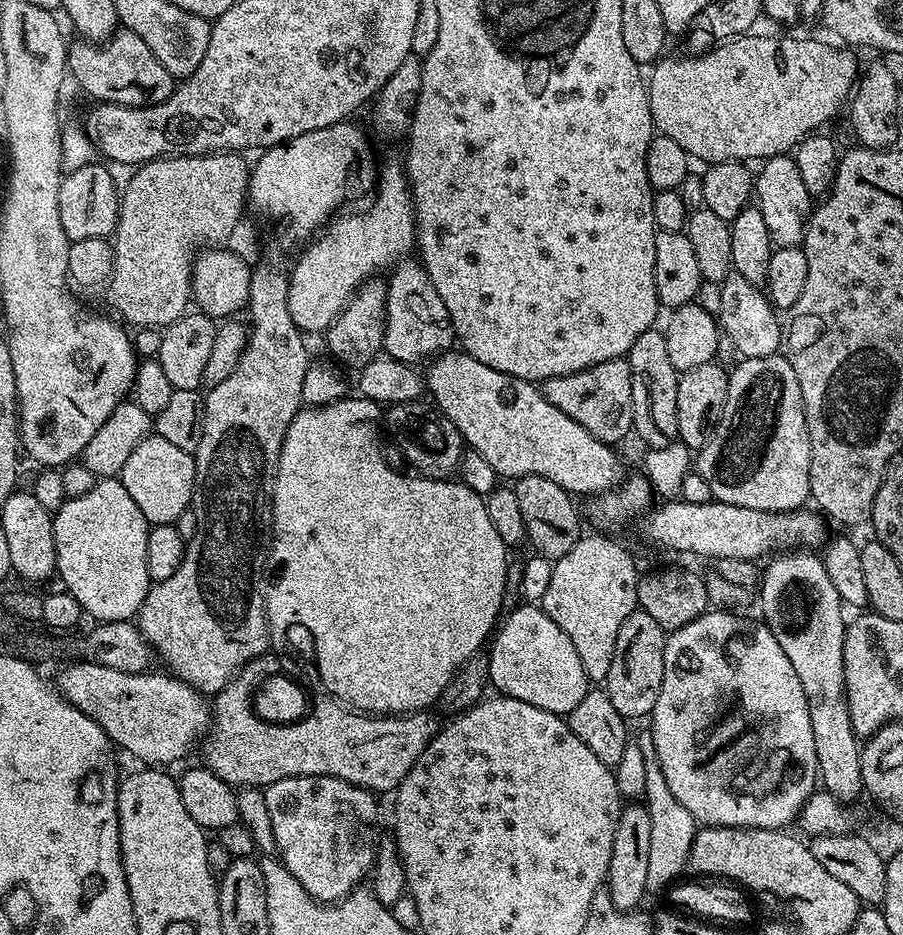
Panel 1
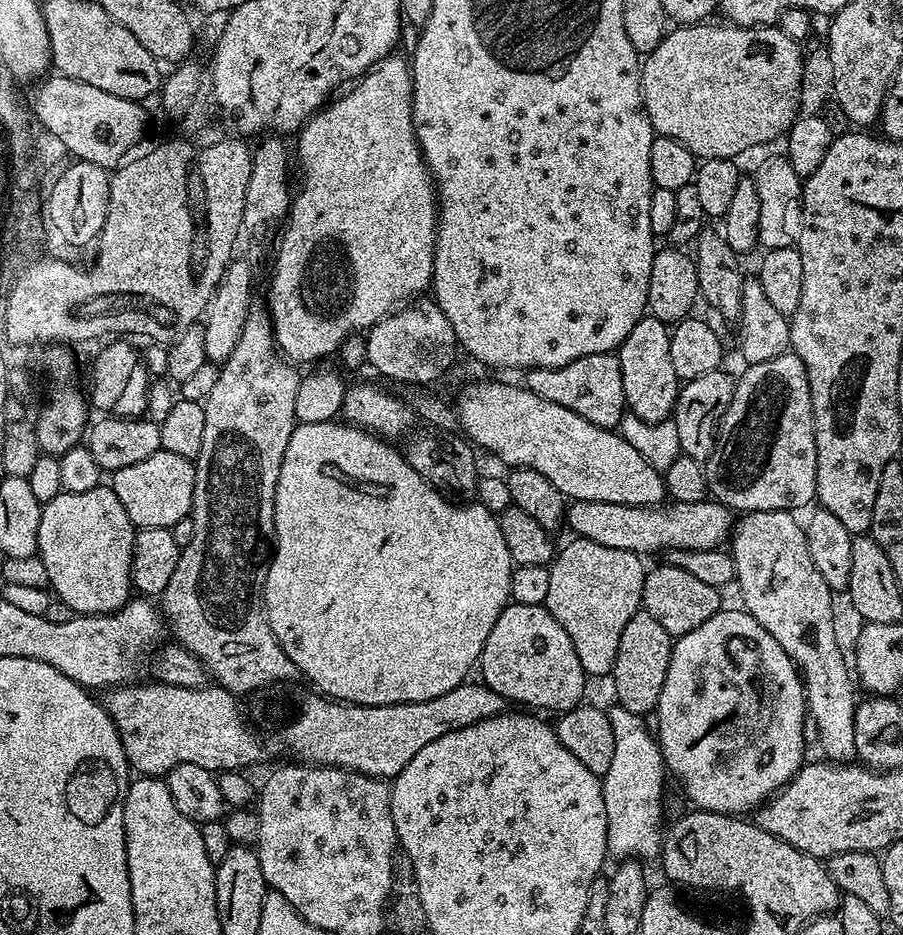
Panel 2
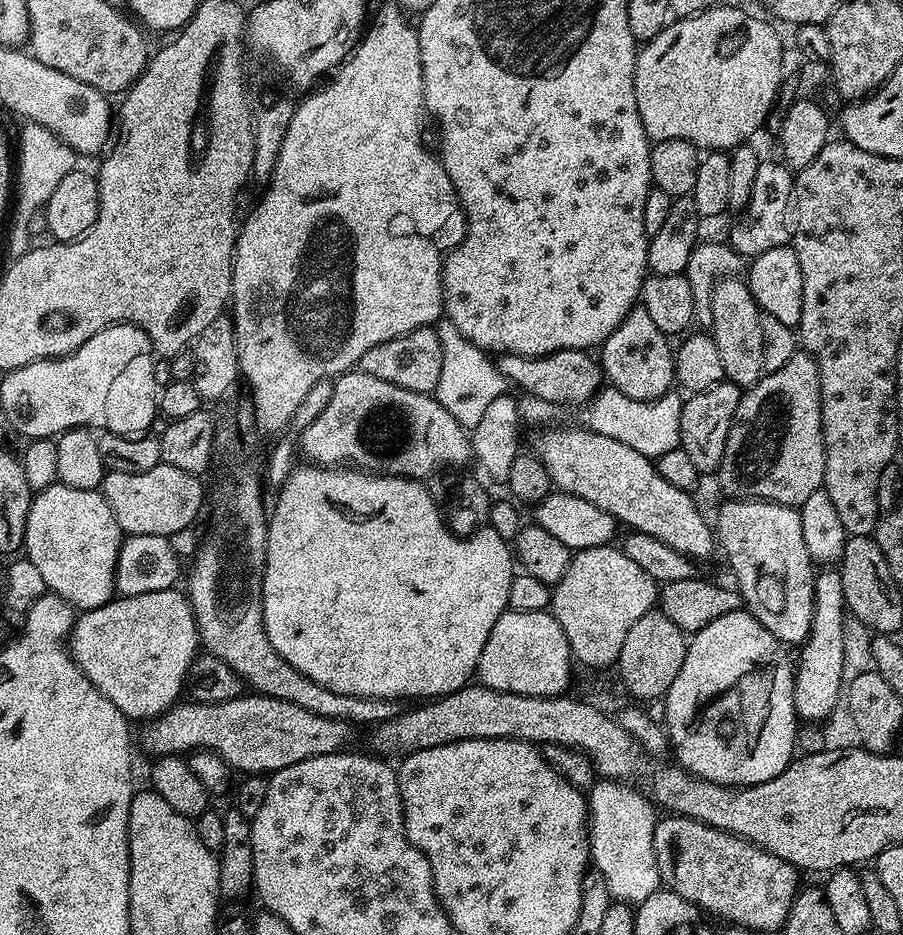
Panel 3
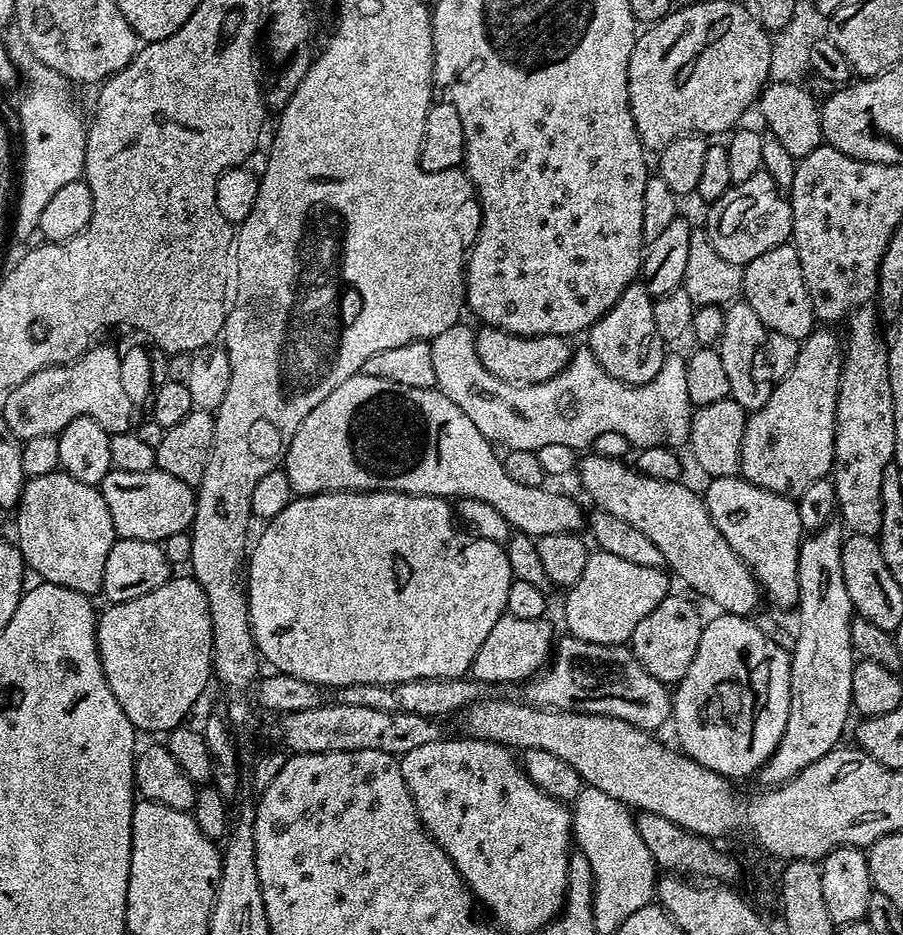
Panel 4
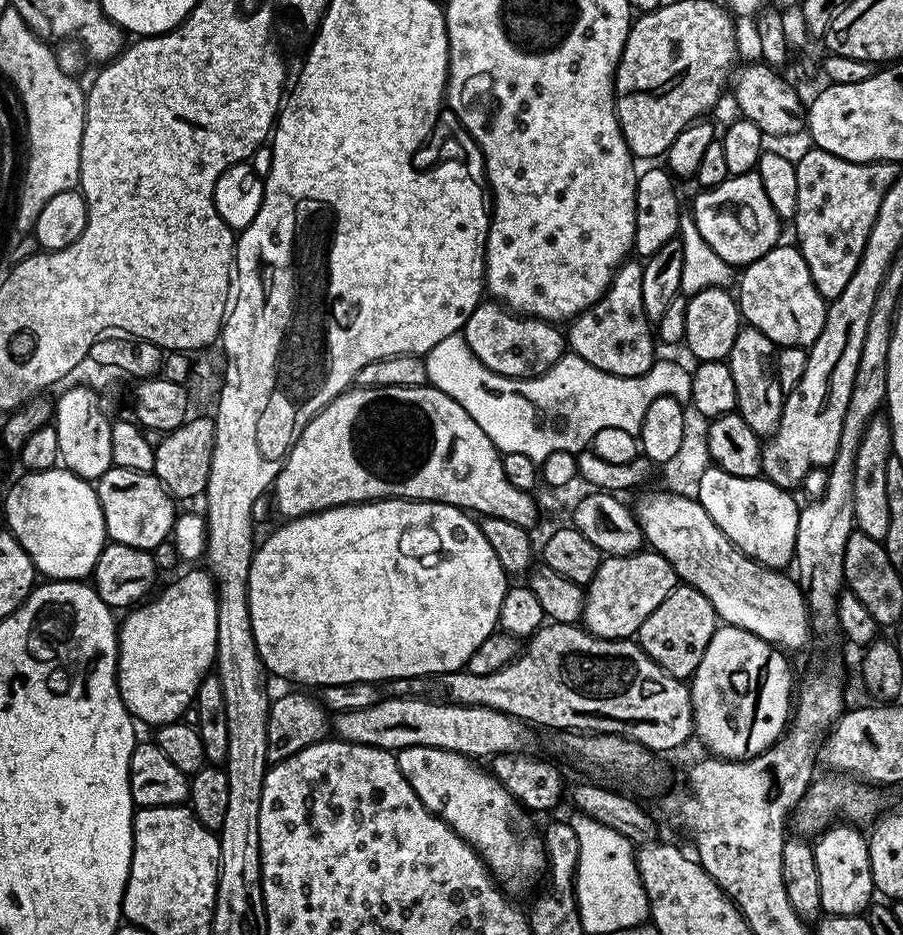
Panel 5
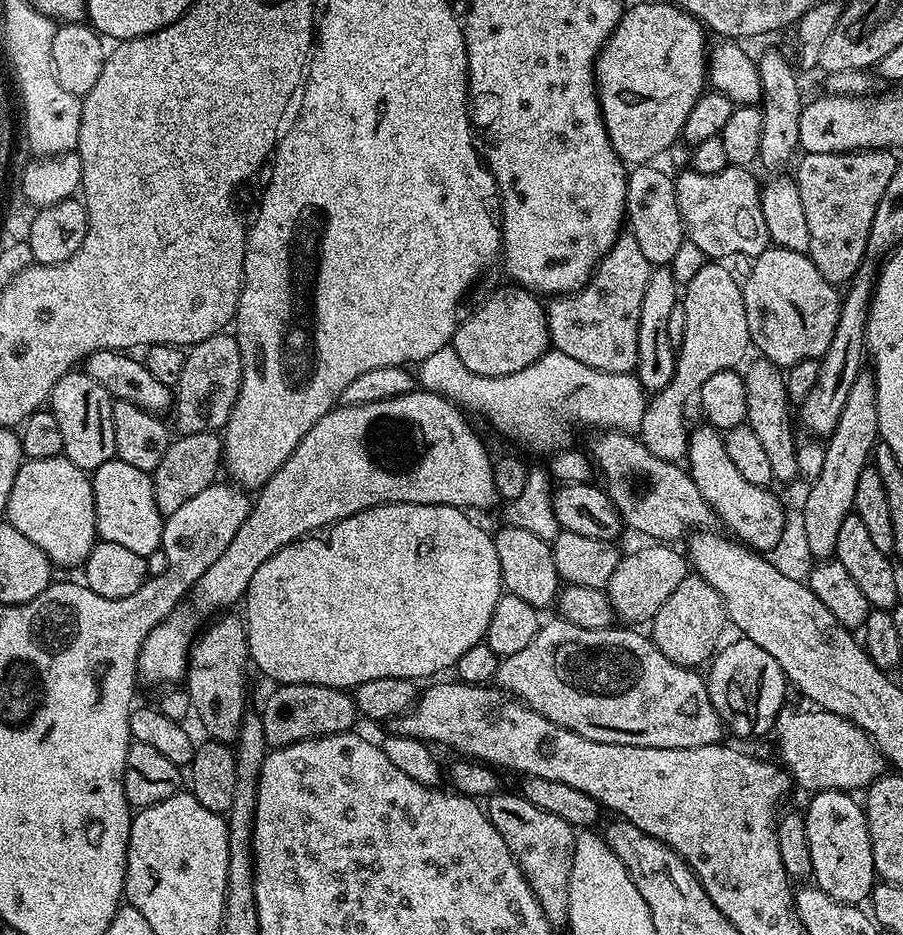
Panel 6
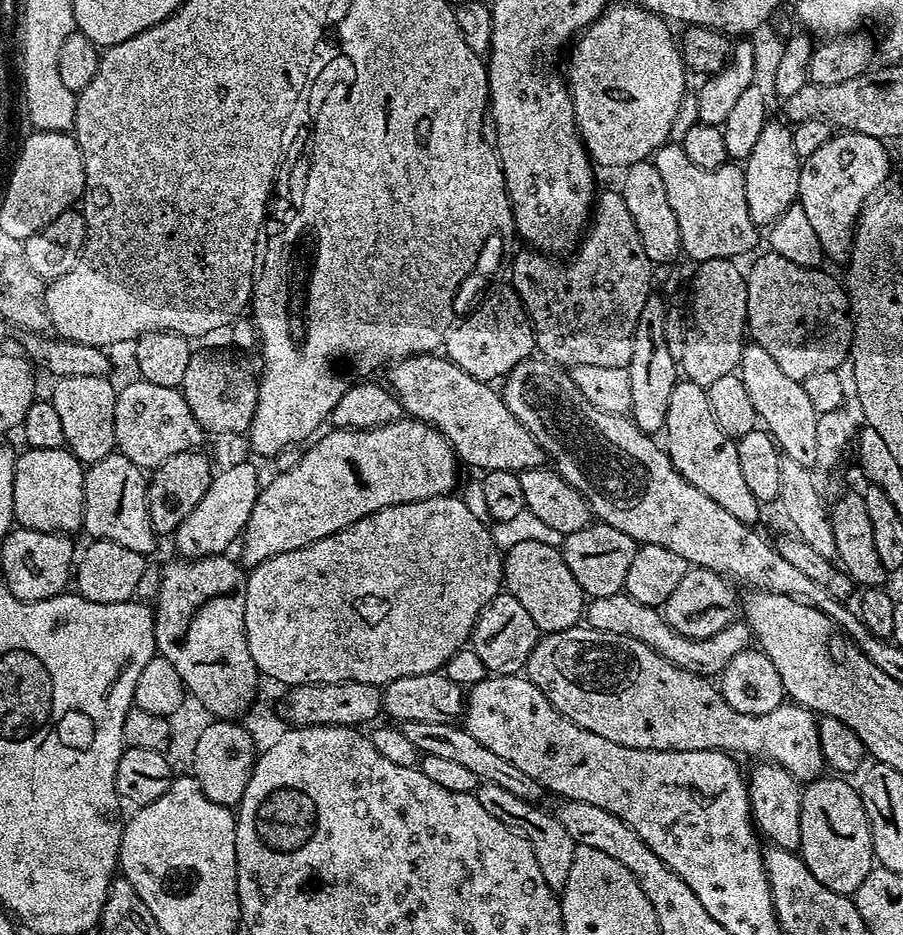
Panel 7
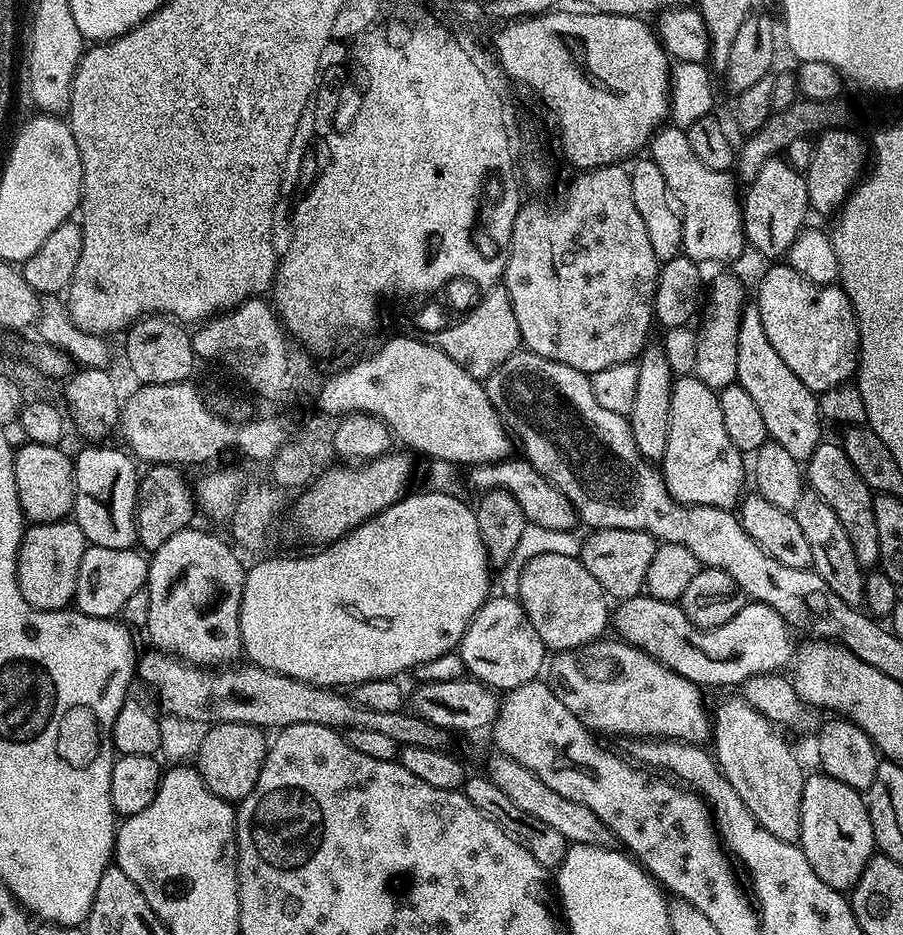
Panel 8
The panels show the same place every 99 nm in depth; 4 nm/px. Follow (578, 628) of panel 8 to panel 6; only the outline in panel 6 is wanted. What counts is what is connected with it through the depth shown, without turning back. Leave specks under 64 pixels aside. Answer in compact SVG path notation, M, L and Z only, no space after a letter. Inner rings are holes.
M518 526L501 527L500 533L495 533L496 549L498 550L498 566L500 567L500 583L503 591L510 596L522 598L522 602L530 602L537 610L545 610L557 603L562 581L554 566L554 554L549 541L538 538L538 534L530 534L530 530L522 530Z

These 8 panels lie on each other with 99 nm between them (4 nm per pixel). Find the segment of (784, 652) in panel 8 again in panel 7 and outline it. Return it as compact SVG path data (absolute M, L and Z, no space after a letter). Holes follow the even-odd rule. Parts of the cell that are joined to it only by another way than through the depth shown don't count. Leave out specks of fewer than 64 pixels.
M624 592L610 594L610 598L589 599L584 609L583 619L586 621L587 627L594 630L602 630L606 634L626 634L630 638L638 638L638 642L646 642L646 646L650 646L650 650L654 650L674 666L709 678L719 677L724 667L736 655L749 651L754 640L747 623L744 622L728 624L721 632L710 638L701 640L686 638L682 634L678 634L678 630L674 630L670 626L670 622L666 622L660 608L651 608L642 602L634 602L634 598L630 598Z

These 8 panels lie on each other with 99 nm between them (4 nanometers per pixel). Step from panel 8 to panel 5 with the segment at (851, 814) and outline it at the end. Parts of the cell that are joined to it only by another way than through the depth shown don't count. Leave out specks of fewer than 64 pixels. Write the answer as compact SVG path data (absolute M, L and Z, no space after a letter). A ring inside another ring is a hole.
M836 822L815 837L818 883L822 889L822 908L828 914L860 914L874 900L870 858L866 854L866 836L848 822Z

